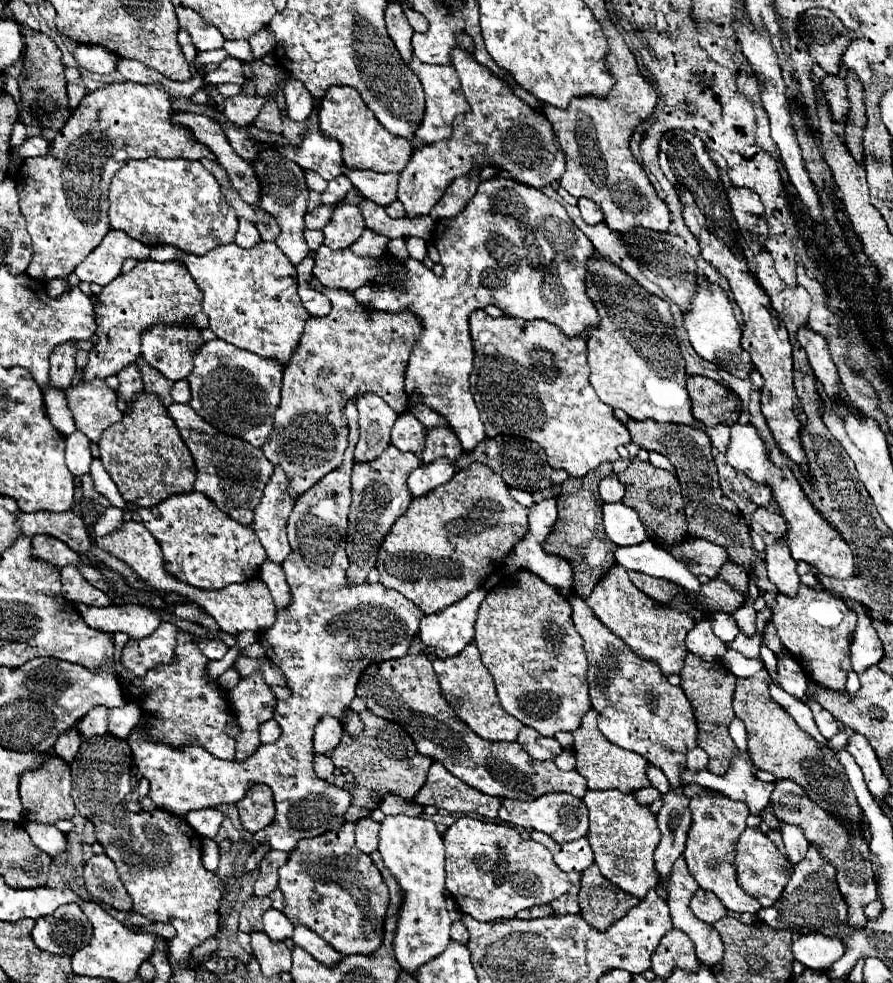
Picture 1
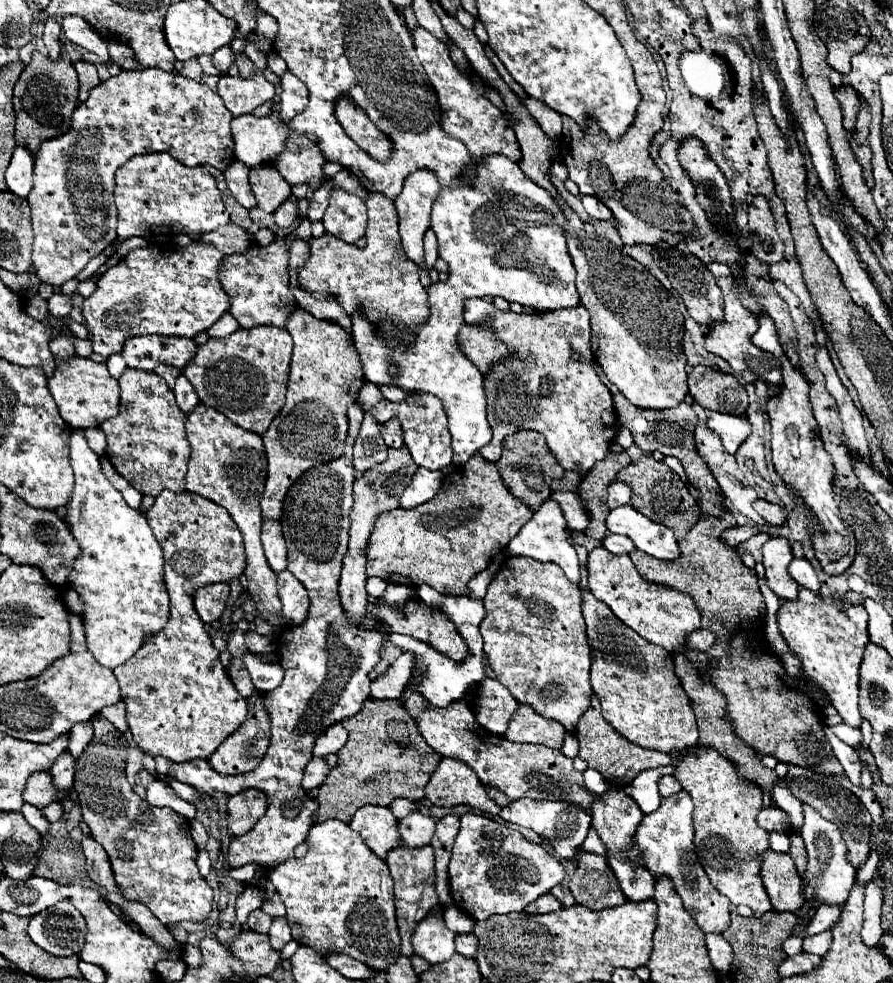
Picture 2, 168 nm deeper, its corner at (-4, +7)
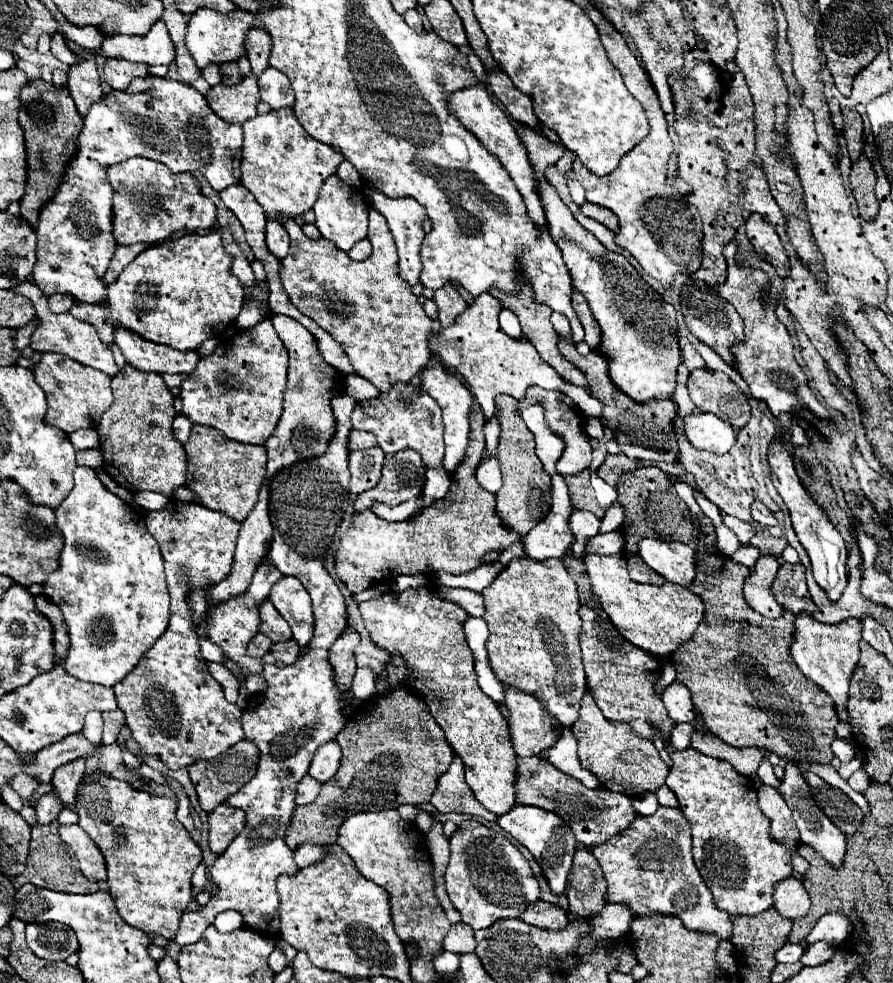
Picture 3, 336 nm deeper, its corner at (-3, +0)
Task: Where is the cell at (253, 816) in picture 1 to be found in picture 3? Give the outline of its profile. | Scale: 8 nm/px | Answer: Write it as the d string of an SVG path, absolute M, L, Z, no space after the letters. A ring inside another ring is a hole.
M226 802L216 806L210 814L210 836L208 836L212 852L222 854L232 842L232 838L240 834L242 828L244 828L244 810L236 810Z

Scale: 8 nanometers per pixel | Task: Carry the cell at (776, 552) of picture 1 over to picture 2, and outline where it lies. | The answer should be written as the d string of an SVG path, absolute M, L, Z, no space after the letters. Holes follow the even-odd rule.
M773 537L769 539L769 543L763 545L763 567L765 567L765 577L767 577L767 585L769 589L785 601L791 601L797 597L797 583L793 583L793 579L789 579L787 573L787 563L793 559L791 551L789 551L789 541L783 537Z

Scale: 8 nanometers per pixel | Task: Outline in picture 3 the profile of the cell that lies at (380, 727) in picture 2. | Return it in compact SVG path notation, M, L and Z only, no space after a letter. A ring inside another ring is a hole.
M392 690L388 696L372 696L364 704L360 704L348 718L344 730L336 736L336 740L342 746L342 764L332 780L328 780L316 802L308 806L298 806L292 824L286 834L286 844L298 848L300 844L322 844L322 842L336 842L336 834L348 816L348 812L356 812L362 808L396 808L400 804L412 804L420 806L430 800L436 780L440 774L444 774L454 758L454 750L448 744L444 730L436 724L432 718L426 702L414 694L408 694L406 690Z

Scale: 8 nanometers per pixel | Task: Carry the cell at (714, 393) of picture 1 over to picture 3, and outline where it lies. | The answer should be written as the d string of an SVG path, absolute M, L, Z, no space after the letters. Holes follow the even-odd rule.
M706 368L690 372L688 394L702 412L712 412L734 428L742 428L750 420L746 394L724 372Z

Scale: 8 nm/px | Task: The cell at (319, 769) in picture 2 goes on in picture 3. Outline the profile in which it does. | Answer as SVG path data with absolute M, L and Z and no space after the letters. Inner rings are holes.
M304 776L302 782L298 784L298 792L296 792L296 804L312 804L320 792L322 784L316 782L310 776Z

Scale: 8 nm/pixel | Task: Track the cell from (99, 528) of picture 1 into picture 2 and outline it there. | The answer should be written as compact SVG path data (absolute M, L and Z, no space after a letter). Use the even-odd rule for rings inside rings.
M81 429L73 431L69 447L71 465L75 471L75 487L69 503L65 505L67 507L65 523L75 541L79 543L81 553L75 559L73 569L67 577L67 587L73 589L85 605L81 619L85 625L89 653L99 665L115 669L123 665L127 659L131 659L143 645L145 637L159 633L169 619L169 595L163 581L163 549L155 539L151 527L147 525L145 515L141 515L137 509L131 509L125 503L123 495L103 475L99 457L89 449Z

